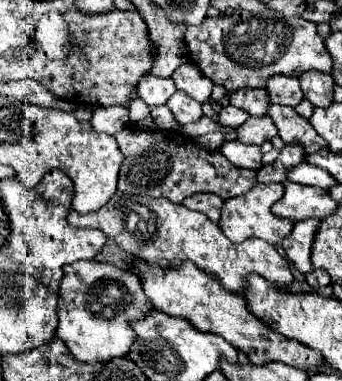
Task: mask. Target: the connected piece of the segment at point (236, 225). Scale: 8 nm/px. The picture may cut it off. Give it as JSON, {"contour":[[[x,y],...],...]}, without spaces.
{"contour":[[[257,183],[245,195],[227,199],[223,209],[221,209],[221,221],[219,221],[223,233],[233,243],[241,243],[241,241],[245,241],[249,237],[261,237],[261,239],[265,239],[271,245],[279,245],[285,239],[285,235],[289,235],[289,231],[295,225],[293,221],[281,219],[281,217],[273,215],[273,211],[271,211],[271,205],[277,203],[281,199],[281,195],[285,193],[283,189],[285,189],[283,183]]]}

